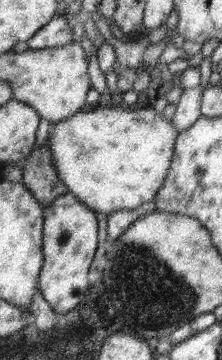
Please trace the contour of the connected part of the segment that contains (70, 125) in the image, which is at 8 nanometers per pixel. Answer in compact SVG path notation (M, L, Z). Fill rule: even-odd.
M151 105L143 109L99 106L93 111L81 110L65 120L51 124L46 143L52 153L55 172L68 188L68 192L74 194L93 212L103 212L108 216L117 211L135 210L154 200L170 172L177 136L173 123L165 120L161 113L157 114Z

